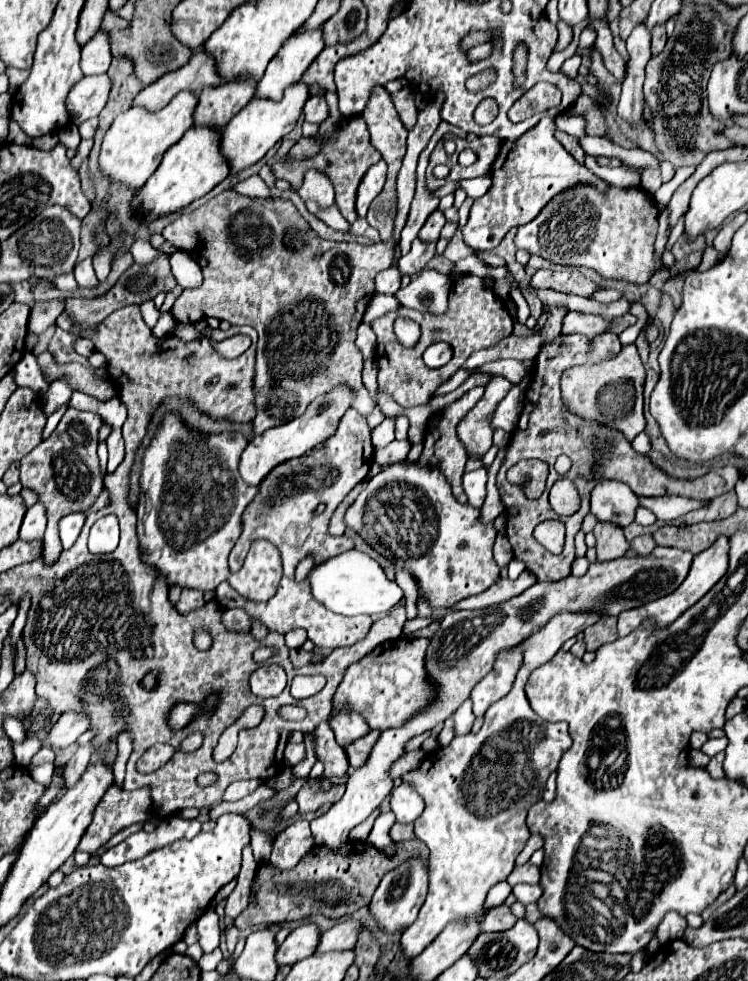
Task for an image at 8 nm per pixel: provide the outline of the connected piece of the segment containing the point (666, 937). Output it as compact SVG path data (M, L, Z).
M667 913L661 921L661 925L657 927L657 939L661 945L669 943L669 941L675 941L675 939L681 939L683 937L683 931L687 929L687 921L677 915L677 913Z

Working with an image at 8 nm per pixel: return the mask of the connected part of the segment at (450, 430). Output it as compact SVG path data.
M481 385L469 389L469 391L463 393L457 401L449 403L445 409L441 409L441 411L437 411L437 413L431 415L431 423L433 423L433 425L427 427L427 431L425 431L425 441L423 441L423 453L421 453L419 461L415 461L415 465L419 465L419 467L425 467L425 465L437 467L437 469L445 475L447 483L453 487L453 495L455 495L455 499L457 499L459 503L467 503L467 495L465 495L465 491L463 491L463 487L461 487L461 475L463 475L463 471L465 471L467 453L465 453L465 447L461 445L461 441L457 439L455 425L457 425L459 417L465 415L465 413L481 399L483 389L485 389L485 387L481 387Z

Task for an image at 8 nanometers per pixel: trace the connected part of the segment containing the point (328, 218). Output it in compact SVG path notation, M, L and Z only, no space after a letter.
M305 203L305 205L307 205L307 209L311 213L315 213L321 221L325 221L331 229L337 229L337 231L343 231L343 233L349 233L351 231L351 223L347 223L343 219L343 215L337 211L335 205L331 209L319 209L317 203Z

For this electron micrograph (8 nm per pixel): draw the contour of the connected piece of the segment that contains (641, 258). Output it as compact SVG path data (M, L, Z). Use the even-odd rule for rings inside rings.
M579 185L553 197L533 221L517 229L515 245L557 265L589 267L603 279L623 279L643 285L655 269L653 243L657 237L657 207L639 189L613 187L609 195Z

